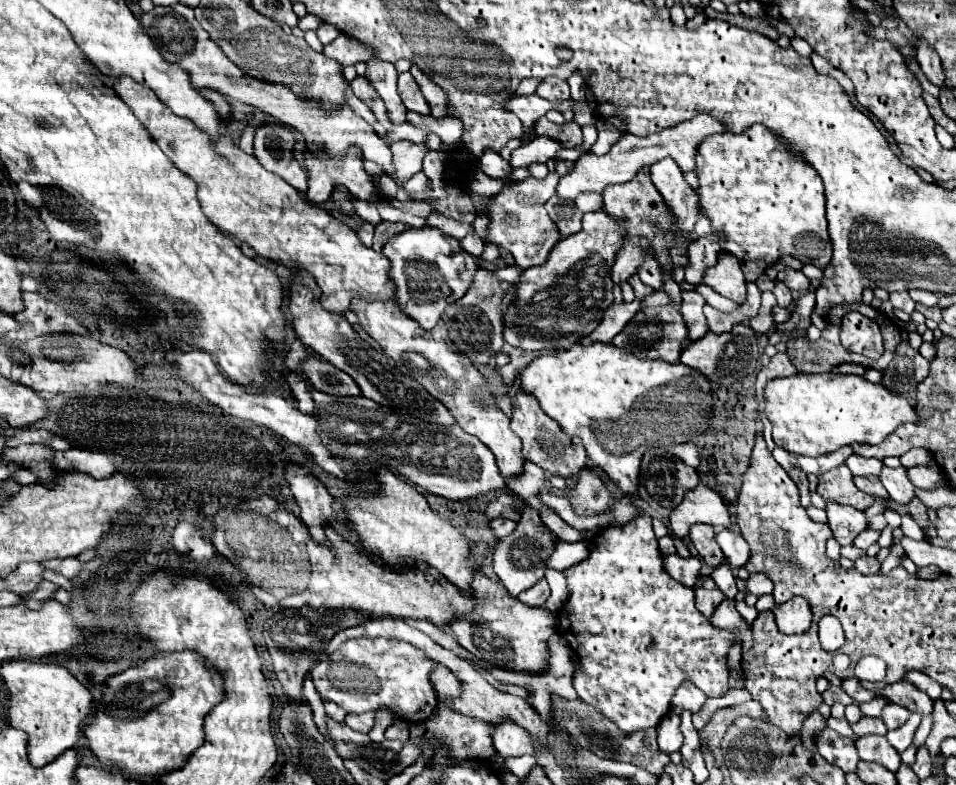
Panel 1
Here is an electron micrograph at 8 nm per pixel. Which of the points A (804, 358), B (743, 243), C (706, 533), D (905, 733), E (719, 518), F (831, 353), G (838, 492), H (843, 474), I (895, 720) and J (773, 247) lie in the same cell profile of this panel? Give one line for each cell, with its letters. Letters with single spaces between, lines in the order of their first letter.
A F
B J
C
D
E
G H
I

